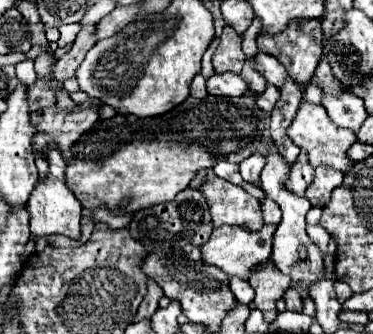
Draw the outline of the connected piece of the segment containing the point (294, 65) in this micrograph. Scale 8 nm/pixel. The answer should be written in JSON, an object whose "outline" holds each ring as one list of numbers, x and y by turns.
{"outline":[[286,30,280,34,274,34,274,36,260,34,258,36,258,48,262,52,278,56,278,60,286,66,288,76,292,80,296,80,298,84,306,84,314,76,314,70,318,66,318,58,322,58,322,40,318,44,316,38,286,38]]}

